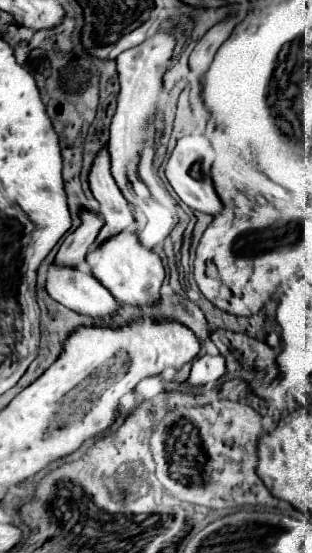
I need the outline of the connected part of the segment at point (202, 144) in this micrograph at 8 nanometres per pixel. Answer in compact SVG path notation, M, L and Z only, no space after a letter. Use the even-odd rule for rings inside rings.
M190 134L176 142L168 164L166 164L166 178L172 184L174 192L180 196L182 202L186 202L192 210L206 212L210 216L216 216L222 210L222 202L214 190L212 178L210 178L210 166L214 162L214 150L202 134Z

